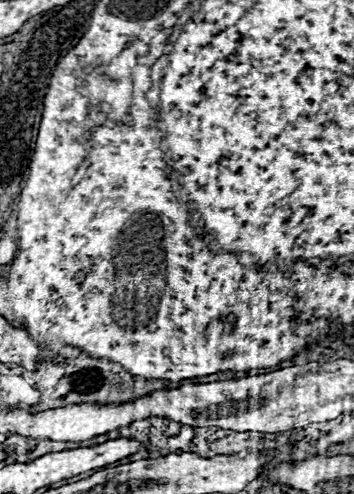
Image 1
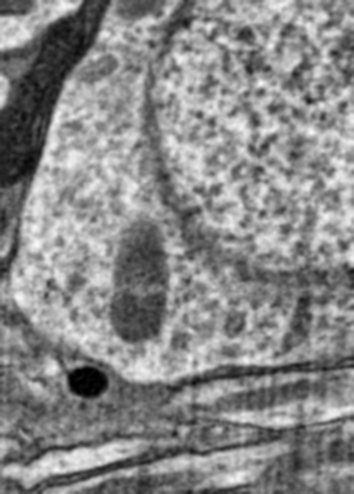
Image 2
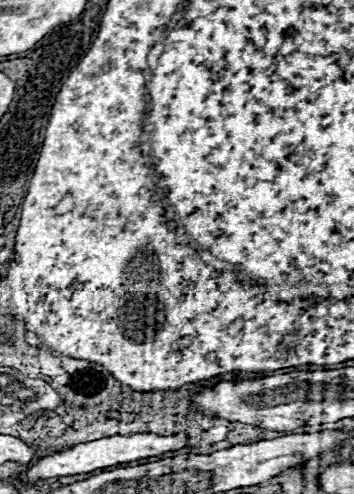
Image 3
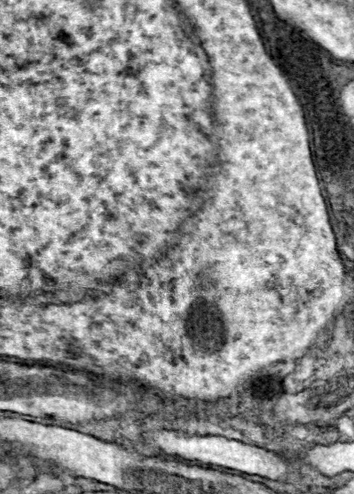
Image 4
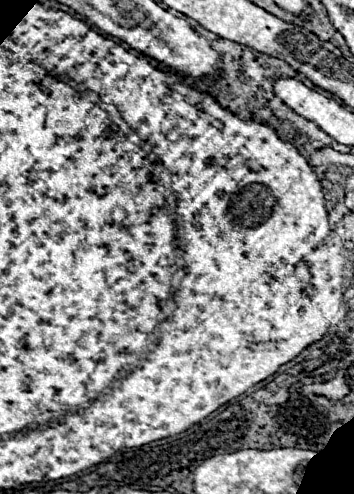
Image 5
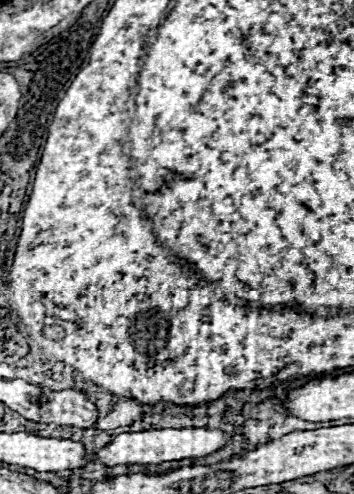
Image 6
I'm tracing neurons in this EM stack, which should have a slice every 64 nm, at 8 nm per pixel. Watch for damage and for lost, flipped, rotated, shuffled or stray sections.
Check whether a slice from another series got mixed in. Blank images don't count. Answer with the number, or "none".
none

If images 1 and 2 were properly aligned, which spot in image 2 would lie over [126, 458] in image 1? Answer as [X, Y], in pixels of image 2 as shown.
[122, 461]

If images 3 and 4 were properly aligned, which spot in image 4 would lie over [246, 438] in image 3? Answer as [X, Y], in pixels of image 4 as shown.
[108, 435]

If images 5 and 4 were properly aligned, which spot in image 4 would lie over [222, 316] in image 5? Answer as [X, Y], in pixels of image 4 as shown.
[253, 227]

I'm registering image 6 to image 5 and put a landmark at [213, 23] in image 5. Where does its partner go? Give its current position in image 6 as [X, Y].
[295, 441]

